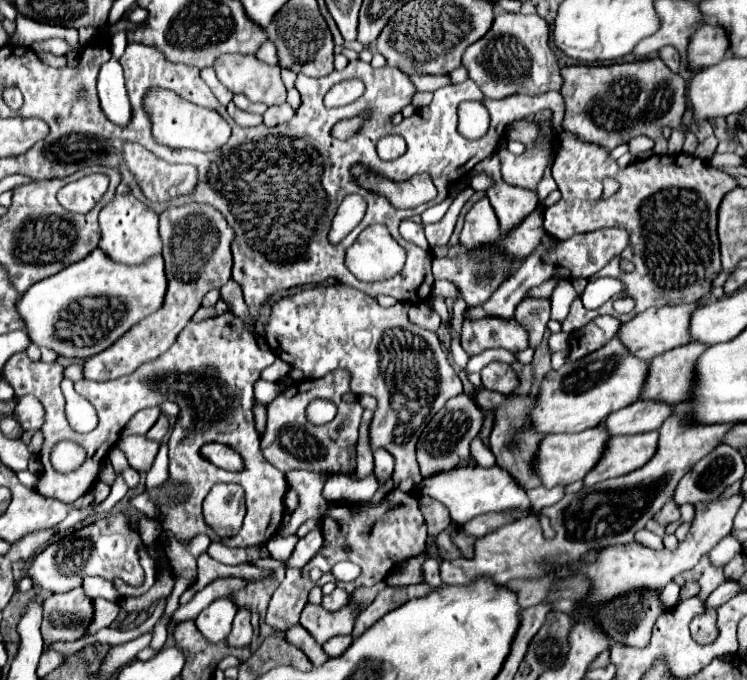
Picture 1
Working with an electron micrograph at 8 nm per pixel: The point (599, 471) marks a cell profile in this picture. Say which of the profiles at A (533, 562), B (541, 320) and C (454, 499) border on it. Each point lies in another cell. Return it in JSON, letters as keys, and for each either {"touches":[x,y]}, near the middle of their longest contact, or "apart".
{"A":{"touches":[629,471]},"B":"apart","C":"apart"}

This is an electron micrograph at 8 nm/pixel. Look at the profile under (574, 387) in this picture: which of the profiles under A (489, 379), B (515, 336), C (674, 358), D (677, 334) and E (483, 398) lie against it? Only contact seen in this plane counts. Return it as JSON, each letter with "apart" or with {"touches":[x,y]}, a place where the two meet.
{"A":"apart","B":"apart","C":{"touches":[643,380]},"D":{"touches":[629,350]},"E":{"touches":[529,422]}}

